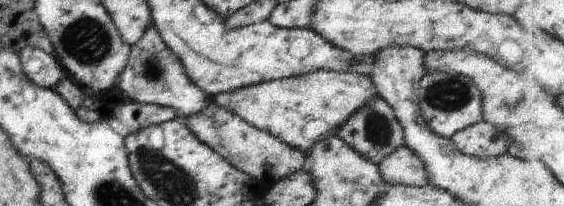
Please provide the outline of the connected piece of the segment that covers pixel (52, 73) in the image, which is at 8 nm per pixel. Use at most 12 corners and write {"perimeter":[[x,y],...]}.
{"perimeter":[[37,47],[19,51],[25,76],[52,89],[67,76],[58,59]]}

